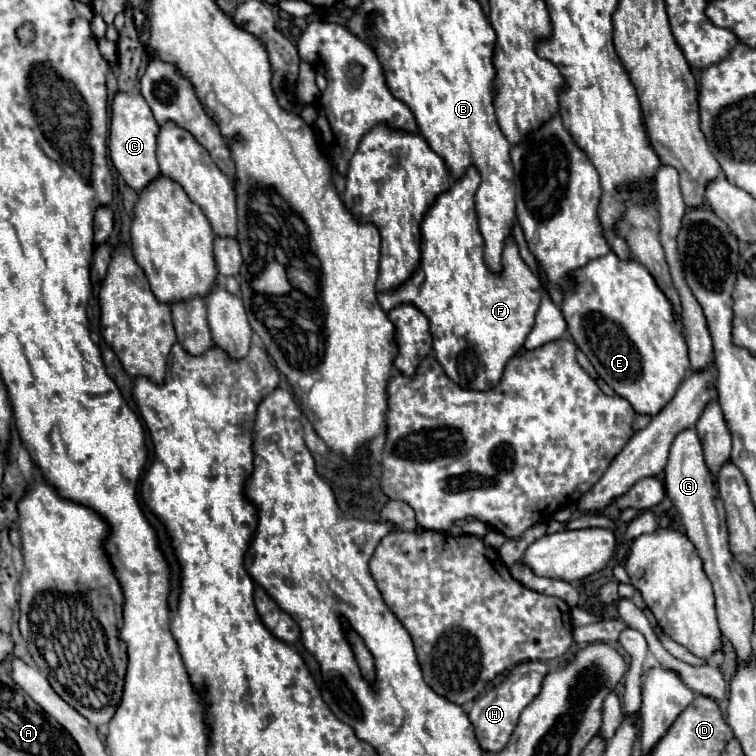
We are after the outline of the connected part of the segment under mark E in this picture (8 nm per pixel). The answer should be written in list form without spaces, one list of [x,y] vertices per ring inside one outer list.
[[[614,252],[608,256],[588,262],[588,266],[574,272],[576,286],[564,292],[562,314],[568,322],[568,332],[572,334],[576,346],[588,356],[598,376],[622,398],[626,398],[636,414],[656,416],[668,400],[676,394],[676,388],[684,382],[686,370],[690,370],[688,346],[684,336],[684,324],[674,312],[672,302],[658,288],[652,274],[636,260],[620,260]]]

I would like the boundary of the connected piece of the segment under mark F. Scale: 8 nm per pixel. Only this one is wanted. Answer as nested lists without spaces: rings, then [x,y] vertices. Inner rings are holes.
[[[468,168],[466,176],[456,180],[454,186],[440,194],[434,206],[426,212],[422,222],[422,260],[418,270],[412,274],[408,282],[404,282],[394,292],[378,294],[378,302],[384,312],[390,312],[402,302],[410,302],[416,306],[430,322],[430,332],[434,338],[434,352],[436,360],[442,364],[446,376],[456,382],[464,390],[492,390],[502,380],[502,372],[510,358],[522,348],[528,332],[534,324],[534,314],[540,306],[542,286],[540,280],[530,272],[530,268],[522,262],[516,242],[510,238],[504,254],[502,264],[504,270],[500,276],[494,276],[484,264],[484,240],[478,232],[478,220],[474,212],[474,192],[478,188],[478,172],[476,168]]]

